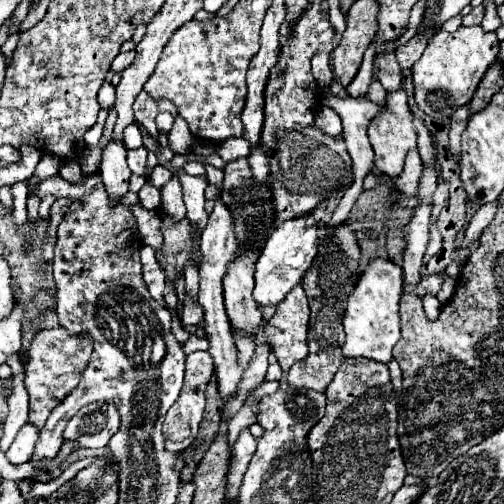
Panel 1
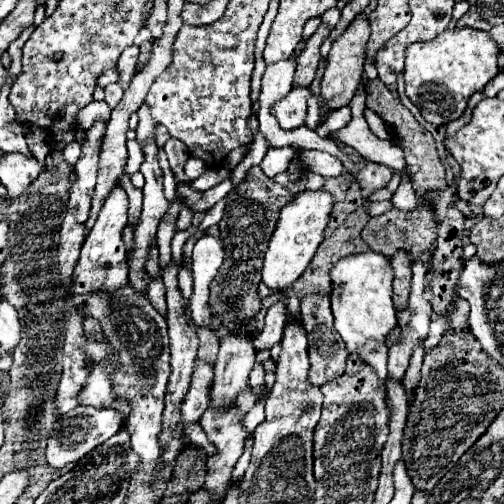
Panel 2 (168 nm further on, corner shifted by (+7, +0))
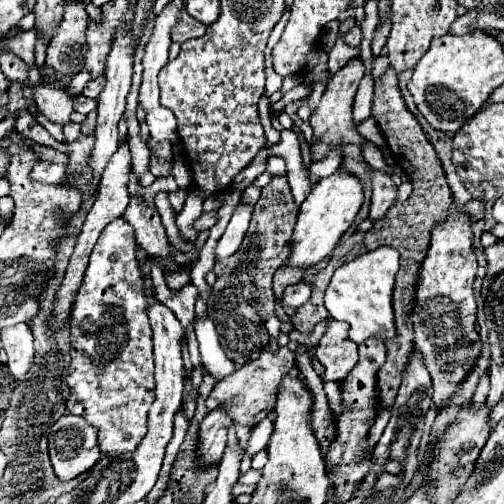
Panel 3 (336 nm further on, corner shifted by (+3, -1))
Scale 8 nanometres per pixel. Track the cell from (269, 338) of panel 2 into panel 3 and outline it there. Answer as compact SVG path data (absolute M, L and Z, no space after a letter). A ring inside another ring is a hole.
M300 281L296 285L286 287L286 291L282 295L282 301L284 301L284 305L290 305L290 307L296 307L298 309L300 305L304 305L310 299L310 295L312 295L310 291L312 291L310 285L306 281Z

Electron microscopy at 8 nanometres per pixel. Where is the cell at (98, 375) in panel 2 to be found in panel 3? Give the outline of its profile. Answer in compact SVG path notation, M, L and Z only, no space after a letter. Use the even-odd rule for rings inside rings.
M120 217L98 237L70 317L72 361L68 367L70 395L66 411L84 417L98 429L102 457L132 453L148 431L148 409L156 399L156 383L152 327L146 309L148 297L144 295L132 225Z

